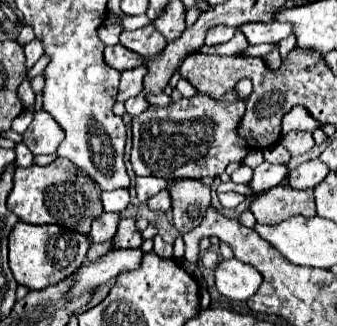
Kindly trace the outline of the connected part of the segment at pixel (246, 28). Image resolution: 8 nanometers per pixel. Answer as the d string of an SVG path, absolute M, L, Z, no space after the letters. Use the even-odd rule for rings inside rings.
M270 21L270 23L246 23L240 27L240 31L244 33L250 45L260 45L260 43L278 43L280 39L292 33L292 27L288 23Z

